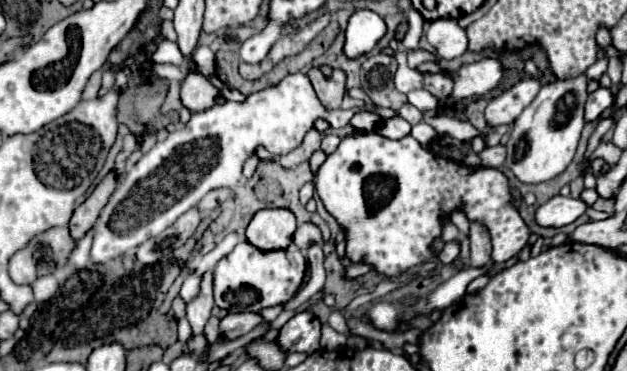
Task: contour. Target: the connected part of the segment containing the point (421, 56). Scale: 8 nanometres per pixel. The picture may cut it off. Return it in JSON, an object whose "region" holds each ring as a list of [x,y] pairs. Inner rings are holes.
{"region":[[[413,49],[413,51],[409,51],[409,67],[411,67],[411,69],[415,69],[415,67],[419,67],[421,63],[427,63],[427,61],[437,63],[439,57],[433,55],[433,53],[429,53],[429,51],[425,51],[425,49]]]}

